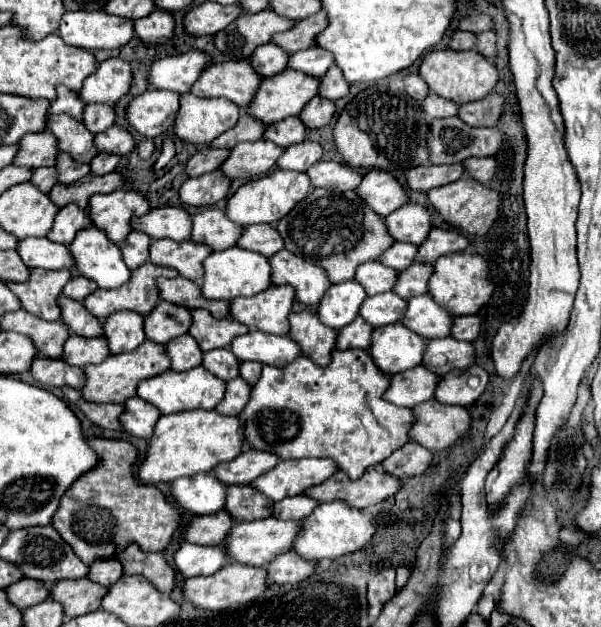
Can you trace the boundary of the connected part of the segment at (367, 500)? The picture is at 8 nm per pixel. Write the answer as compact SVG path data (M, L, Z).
M371 467L357 481L349 481L345 473L337 471L327 481L305 491L303 495L315 499L317 503L345 501L349 507L363 509L395 495L397 487L399 487L397 477L385 477L385 473Z

